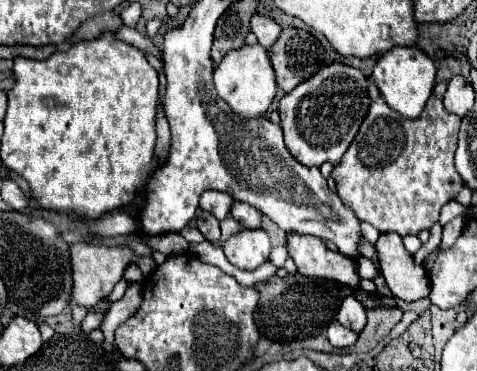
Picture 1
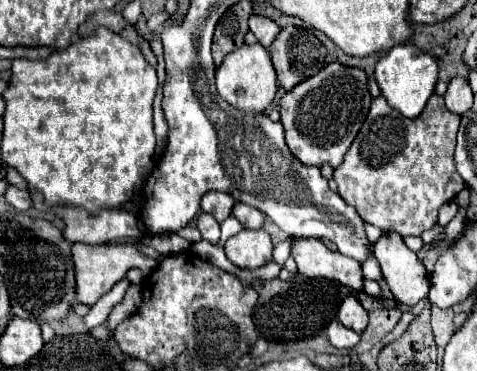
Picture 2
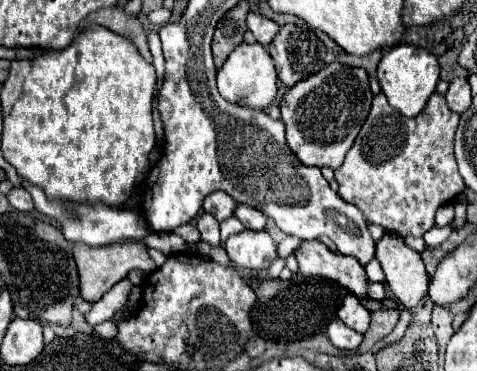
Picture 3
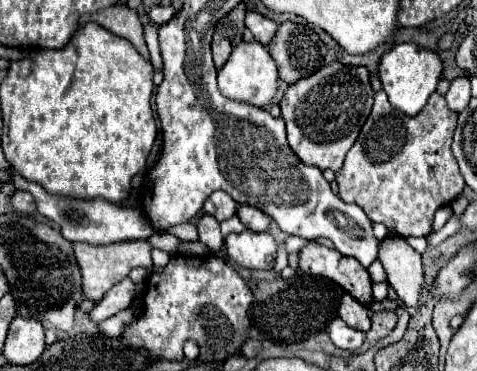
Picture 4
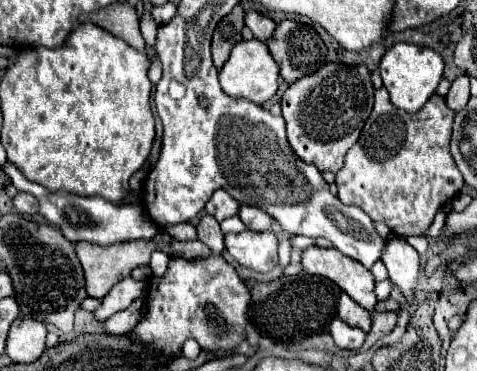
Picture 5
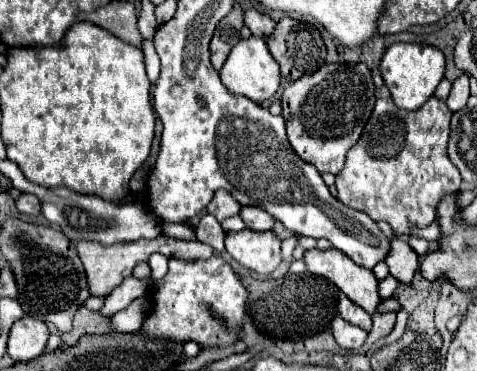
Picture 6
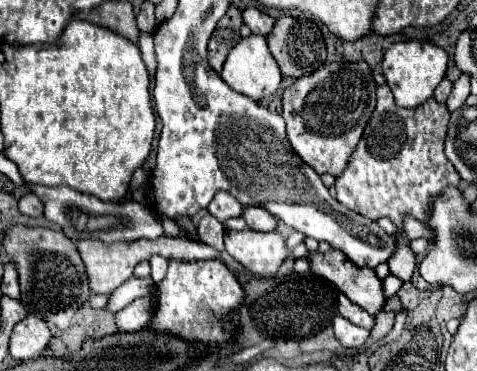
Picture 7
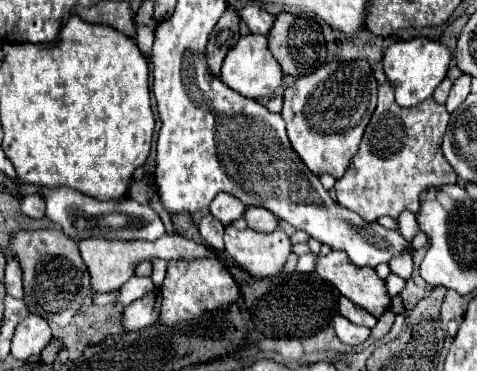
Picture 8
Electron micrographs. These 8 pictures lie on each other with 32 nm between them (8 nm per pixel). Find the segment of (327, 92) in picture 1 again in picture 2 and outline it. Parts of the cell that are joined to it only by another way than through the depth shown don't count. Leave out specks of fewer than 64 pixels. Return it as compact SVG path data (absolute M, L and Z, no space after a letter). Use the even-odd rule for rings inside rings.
M340 62L328 64L316 76L286 92L280 100L280 122L284 126L290 152L304 166L322 166L326 162L332 164L332 168L340 166L368 114L370 102L372 98L364 70L350 68Z

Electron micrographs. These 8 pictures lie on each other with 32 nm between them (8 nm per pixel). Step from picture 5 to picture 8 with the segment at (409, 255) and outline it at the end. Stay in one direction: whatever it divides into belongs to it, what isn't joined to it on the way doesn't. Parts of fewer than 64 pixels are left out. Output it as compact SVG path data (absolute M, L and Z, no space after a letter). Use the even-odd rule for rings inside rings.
M396 256L396 260L390 260L390 270L392 274L404 278L404 280L410 280L412 272L414 272L414 262L412 262L412 256Z

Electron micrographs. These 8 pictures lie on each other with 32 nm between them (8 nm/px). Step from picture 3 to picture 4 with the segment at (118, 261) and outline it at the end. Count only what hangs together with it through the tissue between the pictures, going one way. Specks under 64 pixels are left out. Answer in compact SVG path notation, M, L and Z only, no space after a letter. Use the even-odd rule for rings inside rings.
M132 240L132 242L120 242L120 244L112 244L112 246L90 246L84 242L76 242L74 244L74 256L80 264L80 272L82 272L82 290L84 296L88 300L102 300L102 296L120 280L124 280L128 276L128 272L132 268L146 268L148 272L152 272L152 258L150 258L150 250L152 246L146 240Z

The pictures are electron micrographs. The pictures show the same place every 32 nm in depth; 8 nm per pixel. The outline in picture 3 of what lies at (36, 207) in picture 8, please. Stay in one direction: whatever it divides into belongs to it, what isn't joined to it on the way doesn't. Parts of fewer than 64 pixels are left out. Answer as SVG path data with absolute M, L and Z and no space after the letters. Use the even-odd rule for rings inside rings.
M12 188L12 190L8 192L8 202L10 202L16 210L20 210L20 212L30 212L30 210L34 208L32 198L30 198L30 194L28 194L24 188Z

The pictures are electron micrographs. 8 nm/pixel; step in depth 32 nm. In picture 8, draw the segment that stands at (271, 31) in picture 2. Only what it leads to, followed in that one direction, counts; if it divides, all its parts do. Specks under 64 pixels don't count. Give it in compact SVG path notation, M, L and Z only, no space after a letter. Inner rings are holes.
M246 6L240 10L240 16L252 34L268 34L274 24L274 16L270 16L260 6Z

